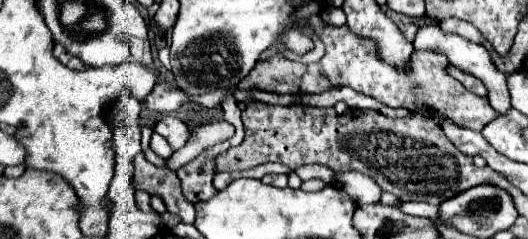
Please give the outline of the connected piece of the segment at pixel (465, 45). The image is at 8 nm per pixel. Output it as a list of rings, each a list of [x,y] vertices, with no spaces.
[[[422,24],[418,26],[418,32],[416,32],[416,38],[414,38],[414,48],[416,50],[434,50],[434,52],[440,52],[446,56],[448,64],[452,64],[454,68],[460,68],[462,72],[468,72],[472,76],[476,76],[480,82],[486,84],[488,88],[488,100],[492,104],[494,110],[498,110],[500,114],[504,114],[508,108],[510,108],[510,94],[508,94],[508,86],[506,86],[506,76],[496,68],[496,64],[492,62],[490,58],[490,52],[480,46],[480,44],[474,44],[466,38],[462,38],[460,34],[452,34],[452,32],[444,32],[438,24]]]

